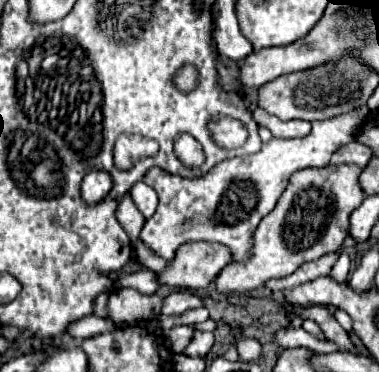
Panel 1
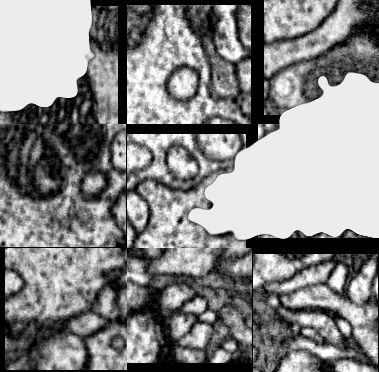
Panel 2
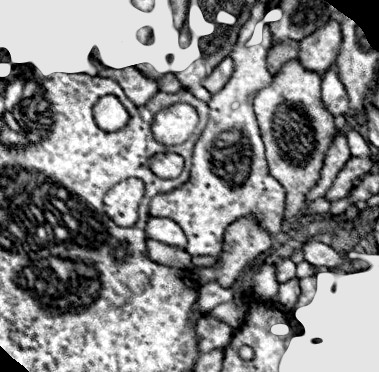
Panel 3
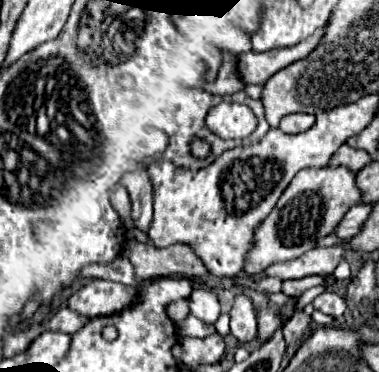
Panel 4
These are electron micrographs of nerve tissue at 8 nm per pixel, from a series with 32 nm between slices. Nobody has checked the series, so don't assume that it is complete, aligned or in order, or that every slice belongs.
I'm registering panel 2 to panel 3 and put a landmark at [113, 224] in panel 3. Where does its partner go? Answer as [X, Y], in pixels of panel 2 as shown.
[108, 157]

